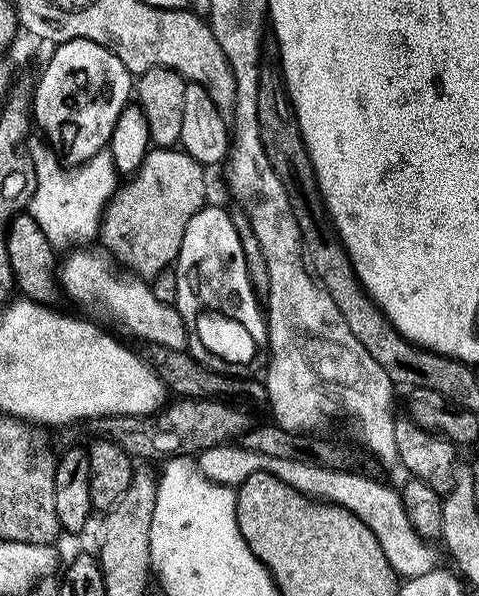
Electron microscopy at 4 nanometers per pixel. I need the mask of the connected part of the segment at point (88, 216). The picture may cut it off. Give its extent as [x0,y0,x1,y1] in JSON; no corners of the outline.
[28,141,116,247]

